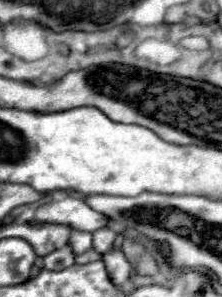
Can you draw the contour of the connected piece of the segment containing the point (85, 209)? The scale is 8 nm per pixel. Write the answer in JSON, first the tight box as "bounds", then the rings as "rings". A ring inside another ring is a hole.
{"bounds":[33,192,109,232],"rings":[[[63,192],[51,202],[39,206],[33,222],[69,224],[75,230],[95,232],[103,228],[109,222],[109,218],[105,214],[91,210],[91,206],[87,206],[85,202],[85,196],[81,196],[79,192]]]}

